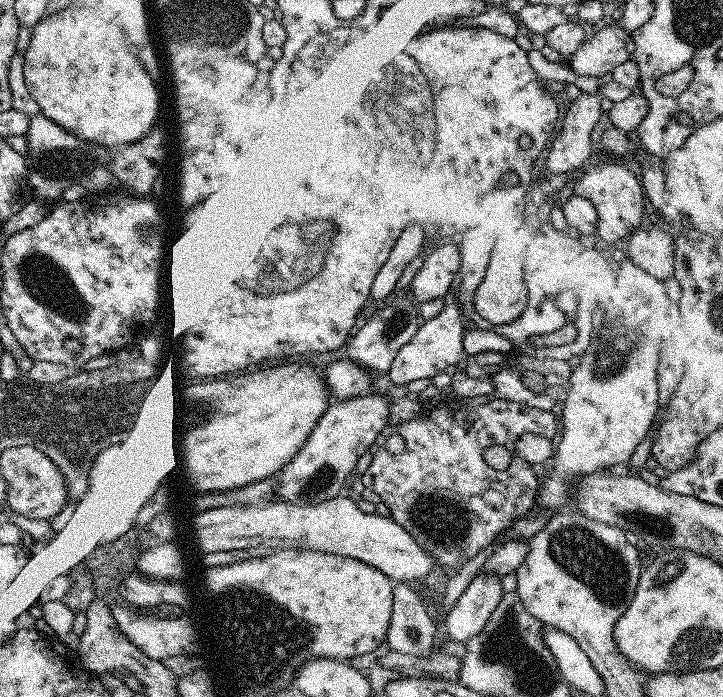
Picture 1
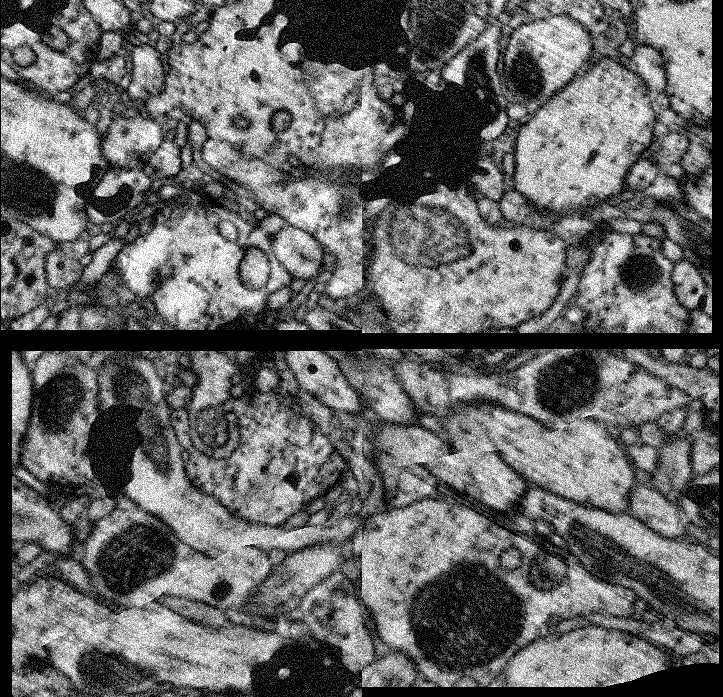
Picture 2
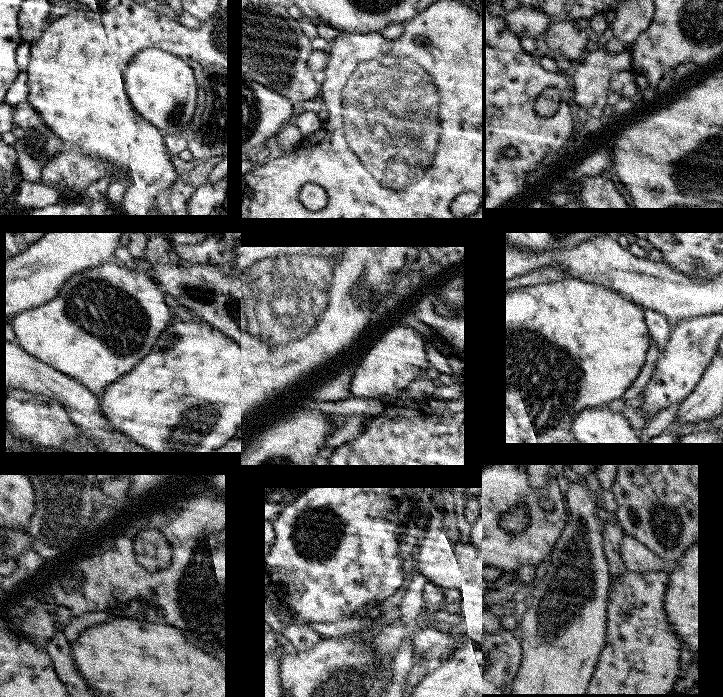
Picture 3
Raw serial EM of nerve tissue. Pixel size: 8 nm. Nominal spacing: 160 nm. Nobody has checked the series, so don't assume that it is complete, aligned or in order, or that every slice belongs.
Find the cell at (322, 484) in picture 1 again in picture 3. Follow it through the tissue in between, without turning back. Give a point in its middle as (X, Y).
(274, 458)

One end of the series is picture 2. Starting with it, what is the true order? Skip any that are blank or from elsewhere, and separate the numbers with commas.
2, 3, 1

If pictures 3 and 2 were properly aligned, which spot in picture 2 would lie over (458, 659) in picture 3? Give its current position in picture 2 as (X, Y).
(516, 404)

